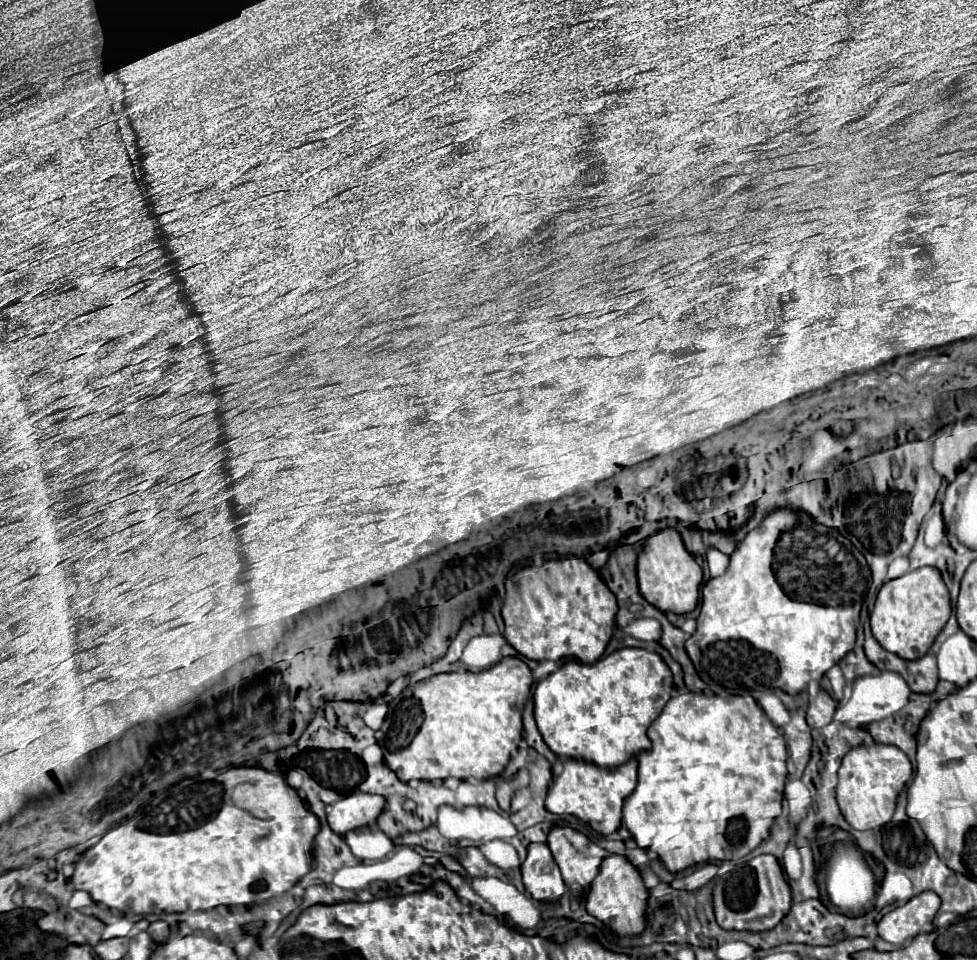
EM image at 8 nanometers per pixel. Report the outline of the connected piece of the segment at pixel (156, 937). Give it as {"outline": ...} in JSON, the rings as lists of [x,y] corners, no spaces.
{"outline":[[[156,920],[156,922],[152,922],[150,926],[148,926],[148,934],[152,936],[152,940],[154,942],[164,942],[166,938],[168,938],[168,924],[166,922],[162,922],[162,920]]]}

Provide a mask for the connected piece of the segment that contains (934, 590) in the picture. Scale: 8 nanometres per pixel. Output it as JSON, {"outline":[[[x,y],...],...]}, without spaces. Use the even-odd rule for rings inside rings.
{"outline":[[[924,566],[912,570],[896,580],[888,580],[876,598],[874,610],[870,614],[872,634],[888,652],[896,652],[906,660],[918,660],[928,652],[938,632],[944,628],[952,612],[948,588],[940,576],[938,568]]]}

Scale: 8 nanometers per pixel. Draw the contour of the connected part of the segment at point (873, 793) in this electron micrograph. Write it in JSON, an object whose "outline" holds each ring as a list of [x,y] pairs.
{"outline":[[[886,744],[850,748],[850,752],[842,758],[836,784],[836,800],[842,816],[856,830],[872,830],[886,824],[892,820],[896,796],[910,778],[912,764],[900,748]]]}

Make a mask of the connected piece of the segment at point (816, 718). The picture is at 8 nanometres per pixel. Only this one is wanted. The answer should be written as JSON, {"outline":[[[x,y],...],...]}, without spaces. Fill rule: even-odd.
{"outline":[[[820,690],[818,696],[808,706],[806,722],[810,728],[824,728],[826,724],[832,722],[834,712],[836,712],[836,700],[826,690]]]}

